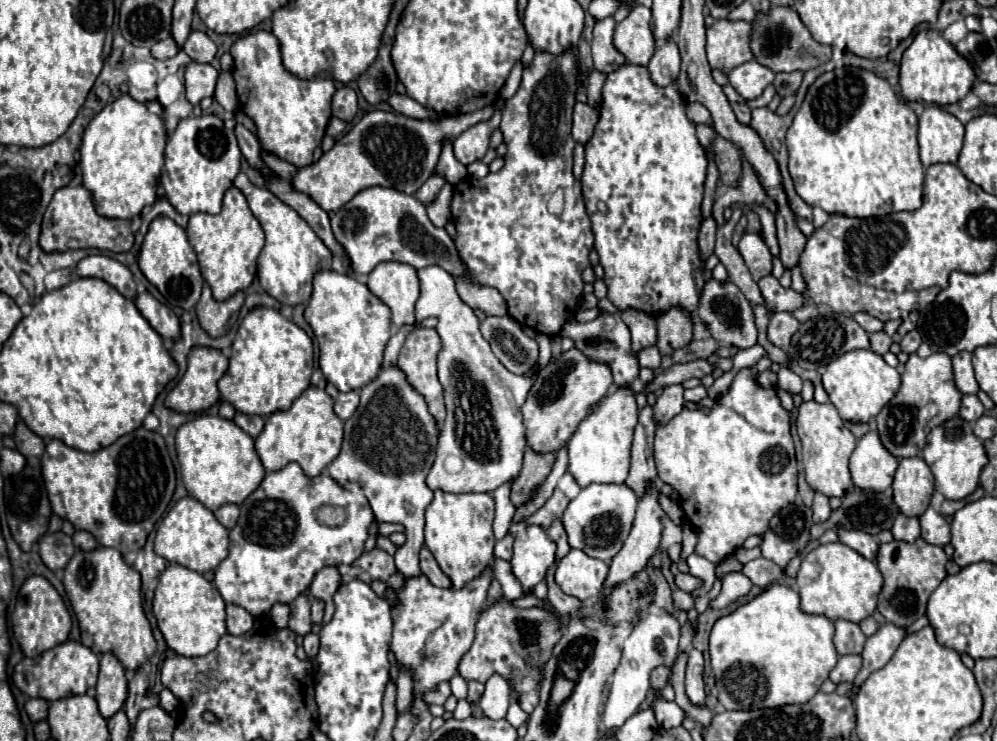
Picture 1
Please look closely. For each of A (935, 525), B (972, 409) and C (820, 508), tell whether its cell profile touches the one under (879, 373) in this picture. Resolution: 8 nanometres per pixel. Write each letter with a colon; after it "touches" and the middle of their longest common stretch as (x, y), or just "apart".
A: apart
B: apart
C: apart

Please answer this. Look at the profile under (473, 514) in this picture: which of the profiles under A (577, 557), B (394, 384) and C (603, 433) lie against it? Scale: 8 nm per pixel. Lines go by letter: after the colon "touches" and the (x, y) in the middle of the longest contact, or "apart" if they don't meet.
A: apart
B: touches (424, 518)
C: apart

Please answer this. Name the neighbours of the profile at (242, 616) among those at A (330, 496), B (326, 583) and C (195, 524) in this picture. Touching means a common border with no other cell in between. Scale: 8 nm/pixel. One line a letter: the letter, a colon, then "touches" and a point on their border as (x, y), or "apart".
A: touches (243, 608)
B: apart
C: apart

